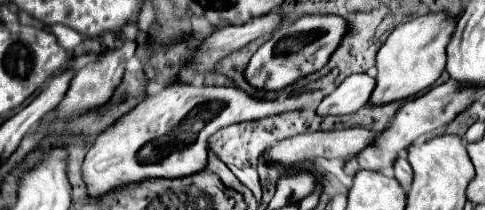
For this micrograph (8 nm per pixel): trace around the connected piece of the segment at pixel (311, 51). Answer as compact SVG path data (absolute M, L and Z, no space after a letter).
M303 16L293 24L279 28L251 58L249 66L245 68L245 80L253 88L263 90L283 90L293 82L307 78L309 74L319 72L333 52L341 46L341 40L349 32L349 22L343 16Z

